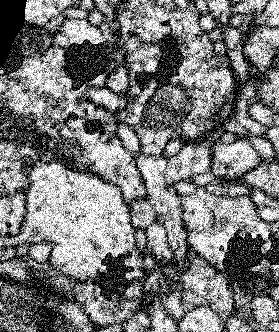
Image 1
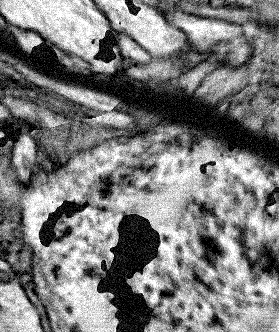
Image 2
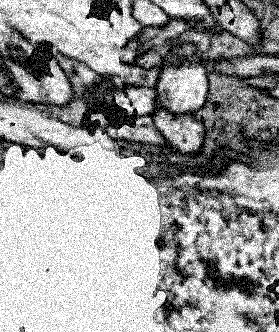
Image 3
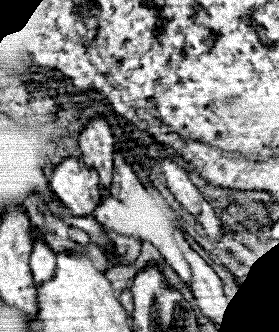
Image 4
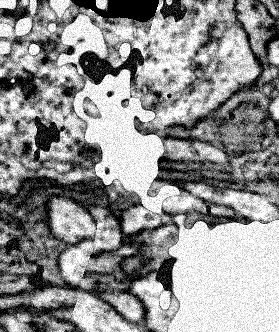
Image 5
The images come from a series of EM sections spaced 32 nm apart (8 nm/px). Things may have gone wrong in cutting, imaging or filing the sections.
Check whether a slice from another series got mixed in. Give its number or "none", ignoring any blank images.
1

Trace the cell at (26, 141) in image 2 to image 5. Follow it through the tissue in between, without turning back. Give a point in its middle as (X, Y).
(278, 107)

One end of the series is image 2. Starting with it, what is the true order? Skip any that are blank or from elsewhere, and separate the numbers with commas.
2, 3, 4, 5

